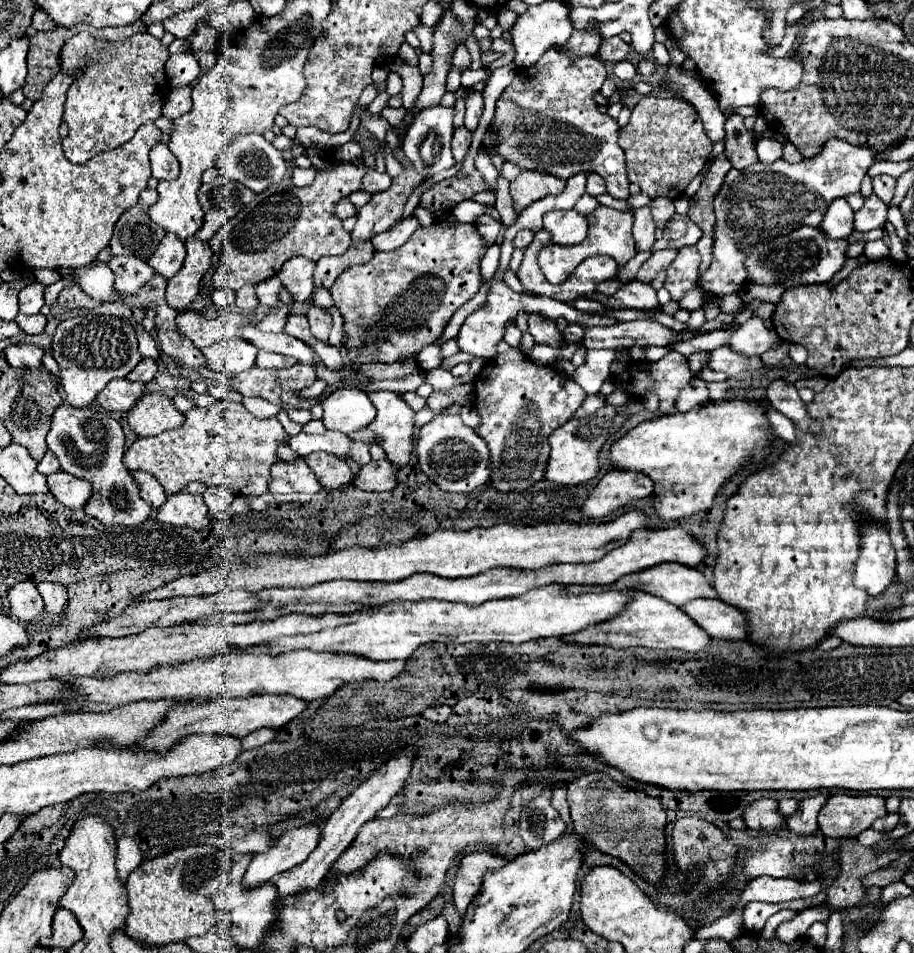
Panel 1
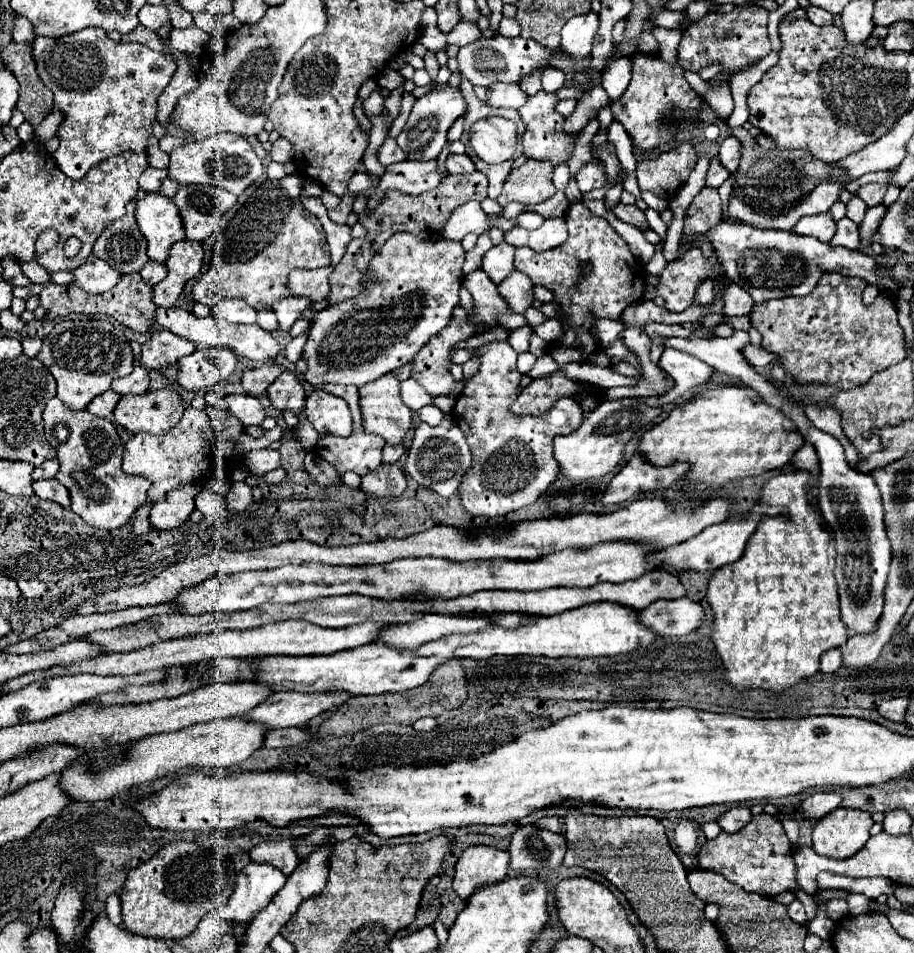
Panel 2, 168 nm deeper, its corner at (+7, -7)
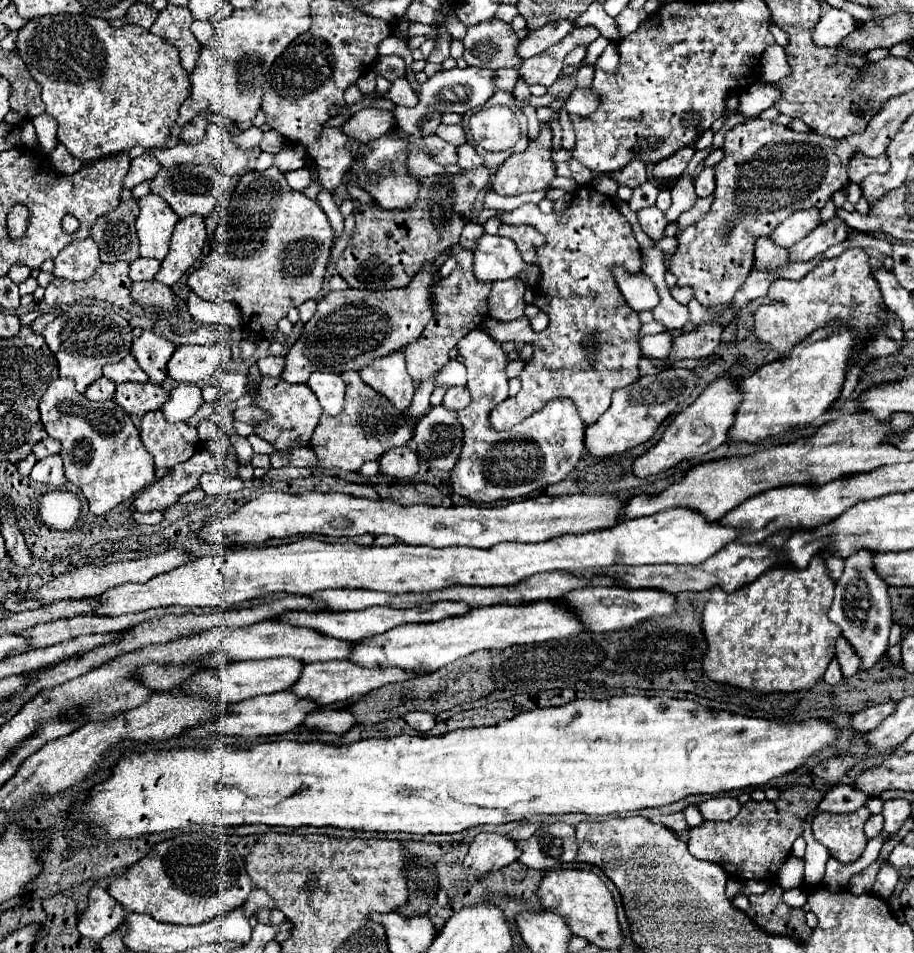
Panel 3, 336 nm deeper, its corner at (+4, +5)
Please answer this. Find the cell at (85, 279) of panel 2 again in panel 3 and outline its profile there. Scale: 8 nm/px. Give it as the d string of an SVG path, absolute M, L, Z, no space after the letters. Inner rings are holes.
M75 239L67 247L59 251L59 255L53 259L55 269L53 275L69 281L83 281L93 275L93 271L101 265L97 243L89 239Z

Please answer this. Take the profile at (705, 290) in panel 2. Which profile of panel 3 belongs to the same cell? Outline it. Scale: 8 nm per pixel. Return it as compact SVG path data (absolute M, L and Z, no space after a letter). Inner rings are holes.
M671 287L671 297L675 299L675 301L679 301L681 305L685 305L685 303L689 303L689 299L693 297L693 291L689 289L689 287Z

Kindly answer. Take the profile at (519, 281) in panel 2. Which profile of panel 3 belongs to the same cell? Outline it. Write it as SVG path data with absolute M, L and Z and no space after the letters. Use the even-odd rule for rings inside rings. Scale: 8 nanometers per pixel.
M503 279L493 283L489 293L489 317L505 323L523 317L525 289L525 283L519 279Z

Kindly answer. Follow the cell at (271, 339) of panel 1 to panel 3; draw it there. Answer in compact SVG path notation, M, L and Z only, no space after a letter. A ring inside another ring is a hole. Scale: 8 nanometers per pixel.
M155 279L153 281L139 281L139 283L133 283L131 287L131 297L137 305L155 305L161 309L161 313L171 313L175 311L175 295L173 291L163 285L163 283L157 283Z

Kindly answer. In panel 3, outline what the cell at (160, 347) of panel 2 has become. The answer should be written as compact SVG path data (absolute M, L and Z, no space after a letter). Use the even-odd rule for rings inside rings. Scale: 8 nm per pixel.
M145 329L131 347L131 355L137 359L143 371L149 375L149 381L155 385L163 385L163 381L167 379L165 363L169 361L169 355L173 351L175 345L163 337L157 337L151 329Z

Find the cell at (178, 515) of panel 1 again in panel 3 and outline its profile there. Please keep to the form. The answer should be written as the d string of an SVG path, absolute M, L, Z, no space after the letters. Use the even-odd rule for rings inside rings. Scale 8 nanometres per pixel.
M201 449L191 459L173 467L163 479L155 481L149 489L145 489L133 501L133 509L145 511L145 513L155 511L155 509L165 511L167 507L175 505L183 493L195 489L203 473L215 471L217 467L219 463L213 459L213 455L207 449Z

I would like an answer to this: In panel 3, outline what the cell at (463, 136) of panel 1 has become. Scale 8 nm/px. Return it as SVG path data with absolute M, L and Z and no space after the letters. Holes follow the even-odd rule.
M465 143L465 145L459 147L459 165L463 169L475 169L475 167L481 167L483 165L483 159L475 151L475 147L471 147L469 143Z

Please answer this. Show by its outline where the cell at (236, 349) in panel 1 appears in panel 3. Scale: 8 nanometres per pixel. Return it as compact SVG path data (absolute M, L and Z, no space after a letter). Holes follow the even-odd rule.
M179 345L167 363L167 375L179 383L197 383L209 379L221 365L217 345Z

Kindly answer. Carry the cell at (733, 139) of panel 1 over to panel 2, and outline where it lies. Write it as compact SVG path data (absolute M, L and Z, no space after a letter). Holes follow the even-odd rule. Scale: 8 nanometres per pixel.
M712 157L710 161L710 171L708 171L708 177L706 177L706 185L708 187L720 187L726 179L730 177L730 171L720 163L720 157Z

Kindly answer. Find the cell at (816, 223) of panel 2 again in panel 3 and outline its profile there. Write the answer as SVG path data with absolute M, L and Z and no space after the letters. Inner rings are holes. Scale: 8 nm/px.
M803 209L787 217L783 223L779 223L769 237L777 247L789 247L789 243L797 243L797 239L803 239L803 235L813 231L813 227L817 225L819 225L819 211Z

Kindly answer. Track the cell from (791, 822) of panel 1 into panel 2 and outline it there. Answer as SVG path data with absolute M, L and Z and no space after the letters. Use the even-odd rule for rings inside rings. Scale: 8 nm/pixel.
M814 793L802 801L800 813L804 821L818 821L824 817L828 811L836 809L840 805L840 795L838 793Z

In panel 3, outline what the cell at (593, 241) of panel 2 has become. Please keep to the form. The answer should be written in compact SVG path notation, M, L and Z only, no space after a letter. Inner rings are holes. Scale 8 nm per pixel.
M581 187L575 191L571 205L565 209L565 213L541 213L537 205L525 203L519 209L511 213L501 215L503 223L531 223L535 229L539 229L541 235L547 239L547 247L541 247L539 251L539 267L541 267L541 279L539 289L535 293L533 305L537 305L543 313L549 315L549 325L541 332L516 332L523 328L522 322L500 322L493 318L486 318L479 326L484 329L496 341L515 341L515 343L531 343L533 355L525 363L525 369L521 371L521 391L515 397L505 399L495 407L491 413L491 423L497 431L509 431L529 415L541 411L549 399L555 397L567 397L575 403L579 417L585 425L595 423L611 405L611 395L615 389L623 389L639 379L637 363L641 359L639 349L639 329L641 321L633 309L621 299L621 291L609 271L613 263L621 263L623 267L629 267L629 271L641 269L641 251L633 237L629 221L615 209L615 203L611 197L595 191L595 187Z

